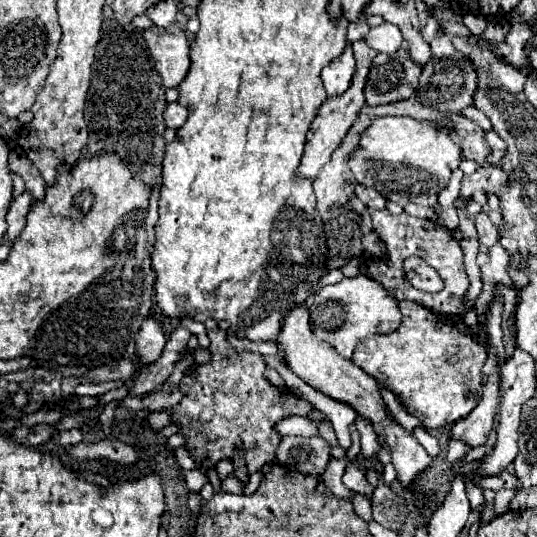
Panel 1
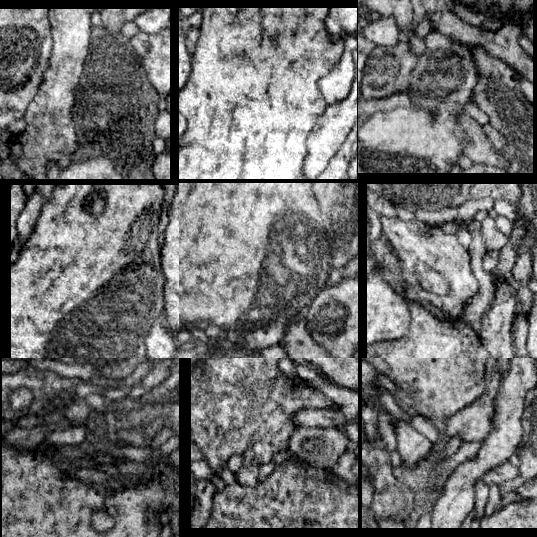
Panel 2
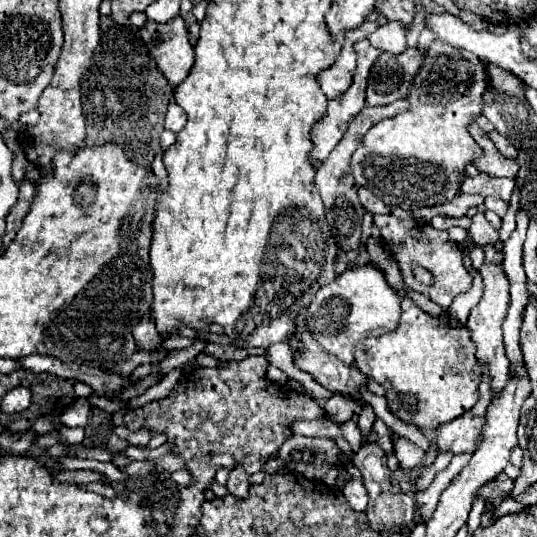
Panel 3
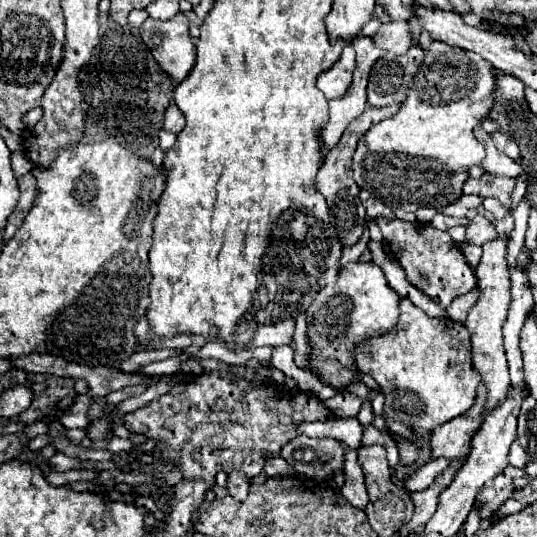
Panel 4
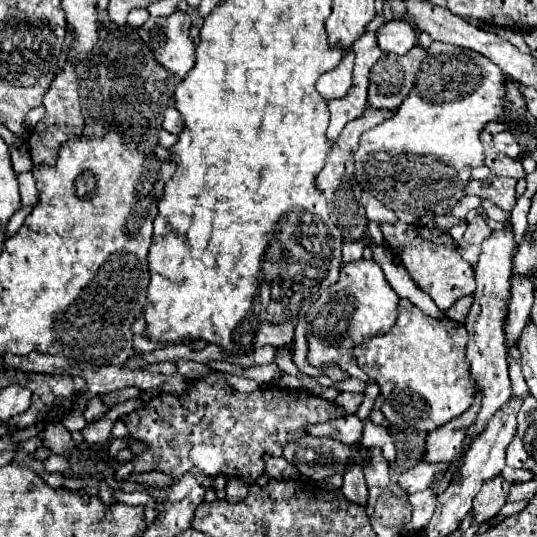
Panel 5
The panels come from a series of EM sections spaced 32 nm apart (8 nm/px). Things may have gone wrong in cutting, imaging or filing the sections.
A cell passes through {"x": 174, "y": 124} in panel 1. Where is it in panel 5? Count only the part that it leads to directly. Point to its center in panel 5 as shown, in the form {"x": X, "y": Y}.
{"x": 173, "y": 123}

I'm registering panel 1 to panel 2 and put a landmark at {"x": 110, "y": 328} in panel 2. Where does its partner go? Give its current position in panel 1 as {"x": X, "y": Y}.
{"x": 100, "y": 322}

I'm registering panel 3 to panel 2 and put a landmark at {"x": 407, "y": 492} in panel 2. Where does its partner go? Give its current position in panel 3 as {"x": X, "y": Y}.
{"x": 403, "y": 502}

